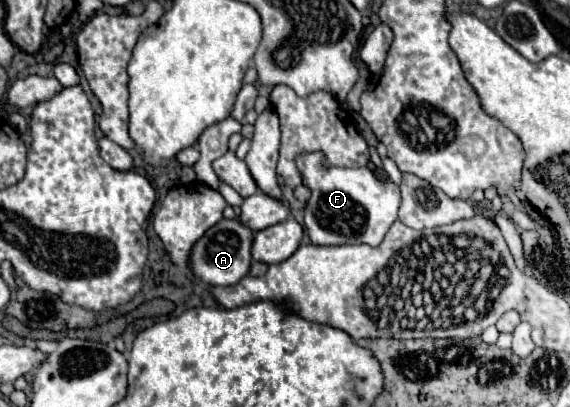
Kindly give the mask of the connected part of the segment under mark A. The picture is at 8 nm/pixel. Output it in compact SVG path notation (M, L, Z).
M222 218L218 224L208 228L208 232L192 246L188 270L194 278L208 286L232 286L238 284L250 270L250 248L252 248L252 230L248 230L238 220Z

